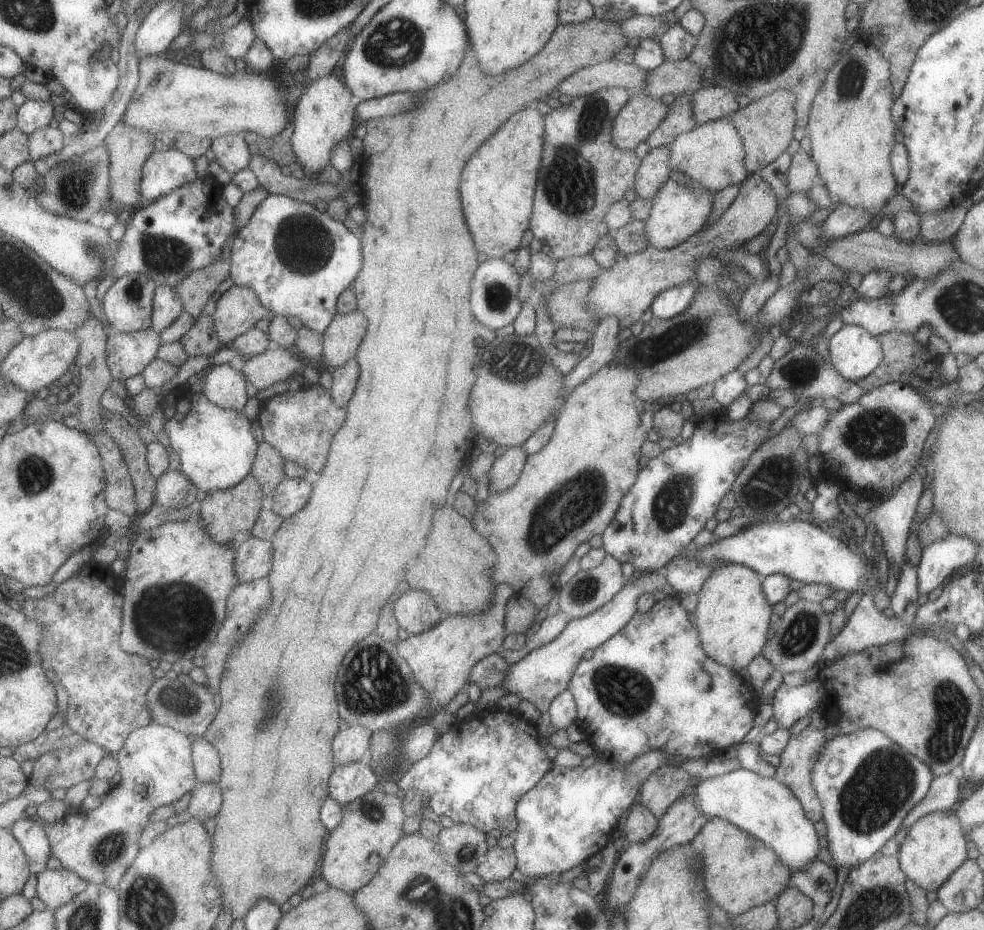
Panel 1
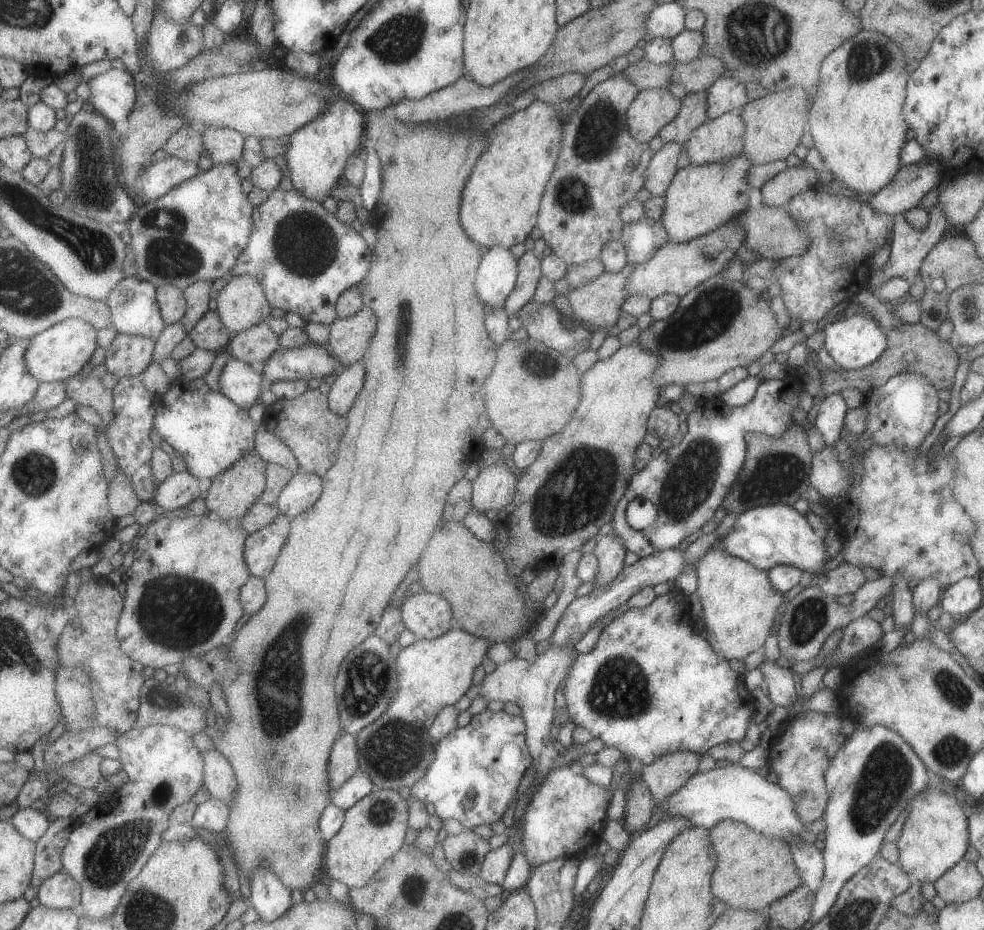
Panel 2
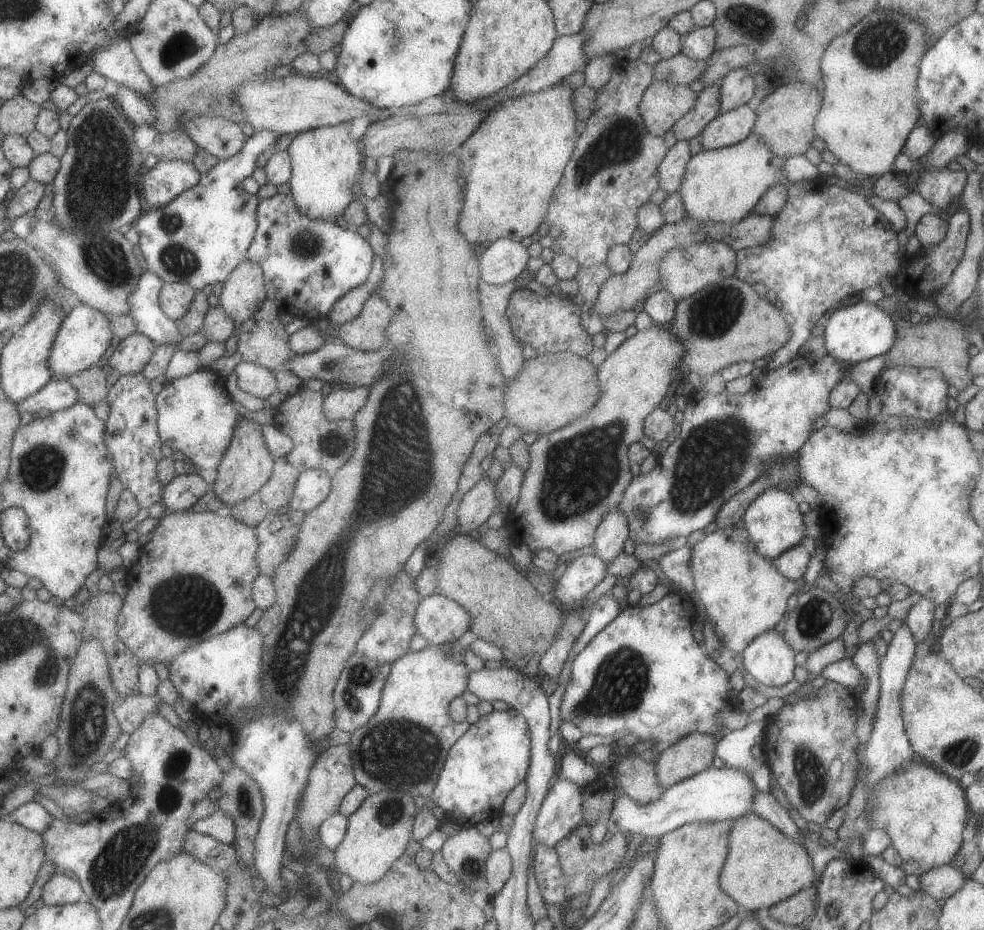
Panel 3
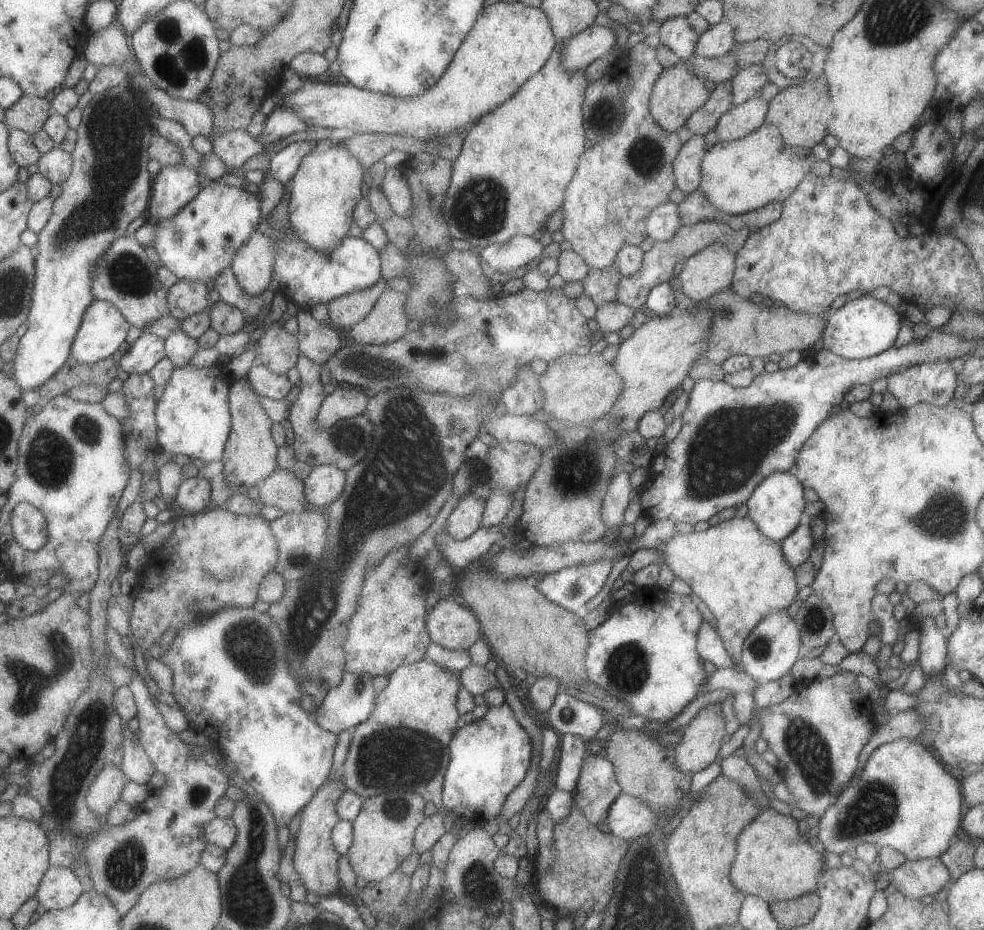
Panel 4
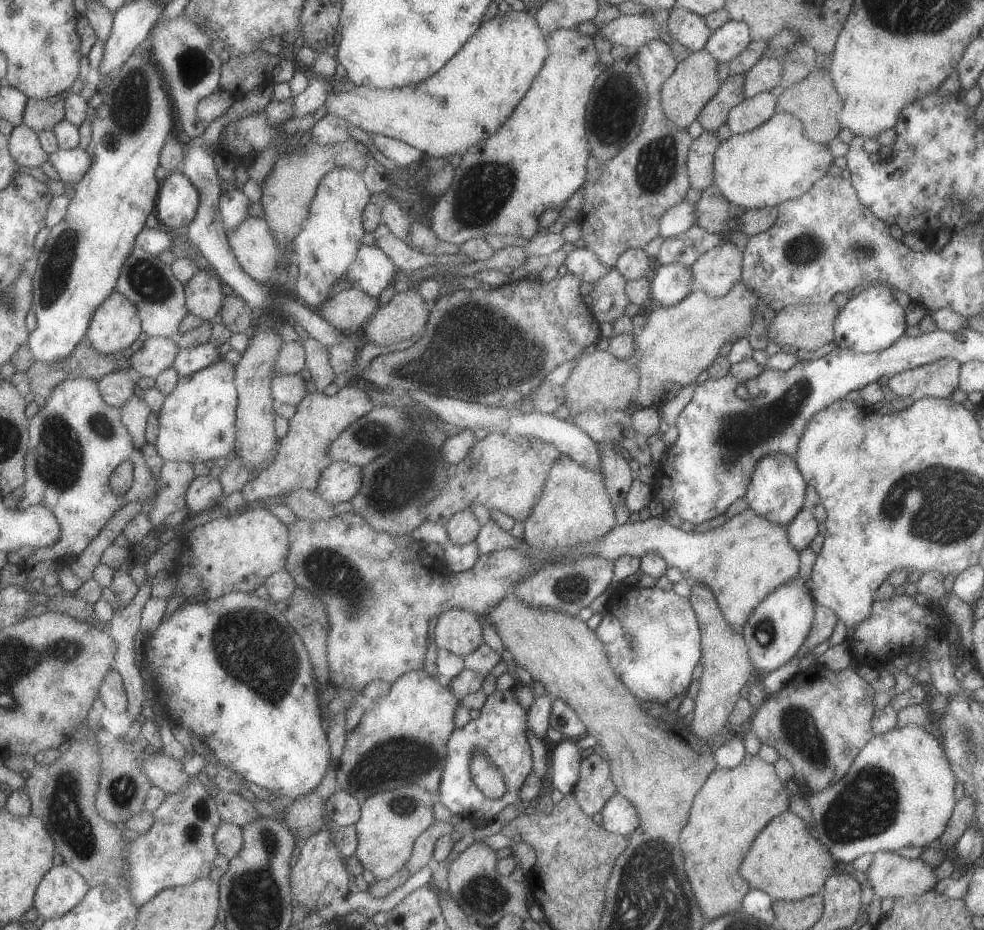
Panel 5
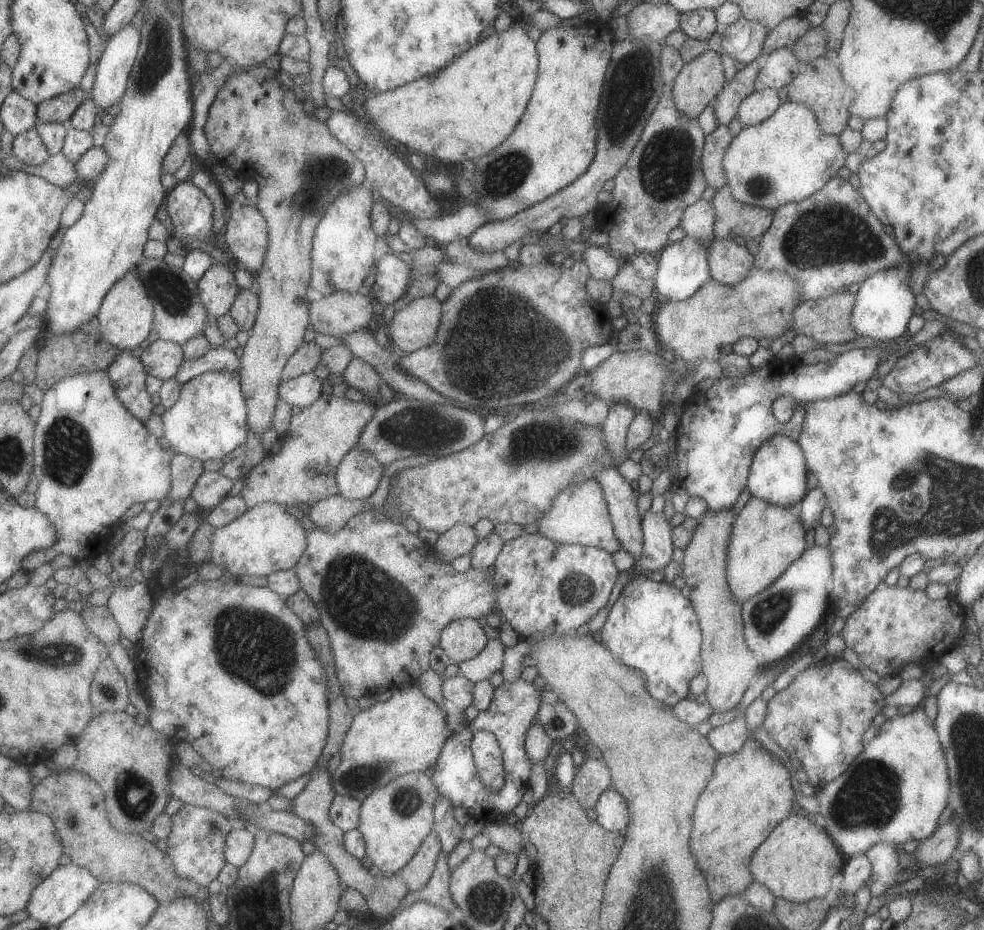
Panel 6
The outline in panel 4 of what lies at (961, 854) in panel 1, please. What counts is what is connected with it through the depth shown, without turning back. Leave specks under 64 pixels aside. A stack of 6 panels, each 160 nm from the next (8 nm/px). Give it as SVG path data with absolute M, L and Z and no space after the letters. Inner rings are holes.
M898 738L875 747L855 776L818 819L815 836L823 850L841 856L858 844L894 848L905 860L938 857L960 827L963 802L959 782L920 740Z

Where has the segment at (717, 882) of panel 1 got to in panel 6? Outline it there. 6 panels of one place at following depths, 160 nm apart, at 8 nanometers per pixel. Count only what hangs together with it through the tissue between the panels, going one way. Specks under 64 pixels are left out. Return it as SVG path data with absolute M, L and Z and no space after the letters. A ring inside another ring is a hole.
M790 815L759 844L748 866L753 880L763 884L773 897L803 903L824 898L830 889L831 877L842 871L845 861L831 838L817 828L814 821L801 815Z

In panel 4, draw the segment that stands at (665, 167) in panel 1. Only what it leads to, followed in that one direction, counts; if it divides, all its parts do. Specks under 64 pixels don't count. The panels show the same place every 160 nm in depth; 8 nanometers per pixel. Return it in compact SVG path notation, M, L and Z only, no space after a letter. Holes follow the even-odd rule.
M691 135L672 162L675 186L685 195L700 186L700 162L705 151L704 135Z

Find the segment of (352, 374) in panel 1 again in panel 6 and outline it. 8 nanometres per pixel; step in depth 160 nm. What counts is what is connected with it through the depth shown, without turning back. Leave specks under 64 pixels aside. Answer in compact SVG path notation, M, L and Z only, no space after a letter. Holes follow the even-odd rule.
M327 394L311 406L303 407L301 413L295 414L289 431L282 437L280 452L273 452L273 456L266 457L262 464L257 464L248 474L247 484L242 493L248 509L269 502L294 507L299 504L312 506L315 502L321 502L323 498L339 495L337 470L345 456L358 447L365 426L373 420L377 410L375 402L366 397L361 402L353 402L345 396L339 398Z

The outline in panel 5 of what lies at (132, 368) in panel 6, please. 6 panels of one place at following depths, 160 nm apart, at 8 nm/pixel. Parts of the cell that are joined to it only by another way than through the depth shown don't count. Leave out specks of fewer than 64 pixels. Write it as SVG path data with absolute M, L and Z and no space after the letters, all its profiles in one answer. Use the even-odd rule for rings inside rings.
M132 368L112 372L104 376L99 381L104 399L114 407L124 407L140 392L138 378L138 374Z

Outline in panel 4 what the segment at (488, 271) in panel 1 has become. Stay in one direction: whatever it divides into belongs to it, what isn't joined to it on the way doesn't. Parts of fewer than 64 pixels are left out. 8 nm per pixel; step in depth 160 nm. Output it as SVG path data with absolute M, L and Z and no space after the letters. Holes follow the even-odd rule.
M517 235L507 242L489 245L480 255L491 269L505 275L515 268L540 261L543 252L545 244L536 236Z

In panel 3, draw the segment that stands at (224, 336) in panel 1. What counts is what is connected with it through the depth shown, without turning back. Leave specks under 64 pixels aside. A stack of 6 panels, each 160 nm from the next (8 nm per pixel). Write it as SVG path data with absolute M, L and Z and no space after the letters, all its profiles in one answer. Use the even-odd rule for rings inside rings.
M246 259L229 277L219 297L221 305L241 325L261 308L268 298L264 268L255 261Z

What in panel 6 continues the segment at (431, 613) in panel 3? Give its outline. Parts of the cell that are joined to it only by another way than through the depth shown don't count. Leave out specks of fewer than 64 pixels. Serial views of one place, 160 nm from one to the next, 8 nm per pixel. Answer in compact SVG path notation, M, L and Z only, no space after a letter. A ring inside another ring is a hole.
M472 617L459 618L445 628L440 646L452 661L461 665L484 652L489 639L479 620Z

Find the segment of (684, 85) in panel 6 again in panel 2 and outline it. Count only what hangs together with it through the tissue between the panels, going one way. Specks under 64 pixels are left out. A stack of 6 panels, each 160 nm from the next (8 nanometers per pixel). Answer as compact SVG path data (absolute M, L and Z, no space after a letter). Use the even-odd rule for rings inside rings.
M669 89L638 90L626 112L626 125L636 141L648 143L680 109L680 100Z

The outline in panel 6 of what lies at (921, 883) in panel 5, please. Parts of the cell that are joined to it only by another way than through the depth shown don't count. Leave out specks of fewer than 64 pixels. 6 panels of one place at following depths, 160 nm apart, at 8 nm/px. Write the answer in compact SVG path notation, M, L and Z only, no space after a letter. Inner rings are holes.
M873 844L864 852L869 860L871 884L868 886L870 897L882 896L886 890L893 890L899 884L898 876L903 868L897 859L893 846L889 844Z

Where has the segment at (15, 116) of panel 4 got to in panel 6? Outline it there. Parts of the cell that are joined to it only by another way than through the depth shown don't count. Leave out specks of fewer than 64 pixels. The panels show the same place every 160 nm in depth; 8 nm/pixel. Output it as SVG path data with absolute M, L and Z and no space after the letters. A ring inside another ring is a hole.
M78 87L72 92L41 102L37 105L38 122L57 122L69 125L77 108L80 108L85 98L89 96L91 96L90 93L87 94L83 88Z

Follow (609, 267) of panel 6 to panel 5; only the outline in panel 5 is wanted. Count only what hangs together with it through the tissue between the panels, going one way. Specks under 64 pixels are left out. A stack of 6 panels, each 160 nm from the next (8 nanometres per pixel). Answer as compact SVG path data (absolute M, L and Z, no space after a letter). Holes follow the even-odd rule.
M575 247L568 254L565 266L568 272L581 279L582 283L595 283L611 270L599 261L596 254L587 247Z

